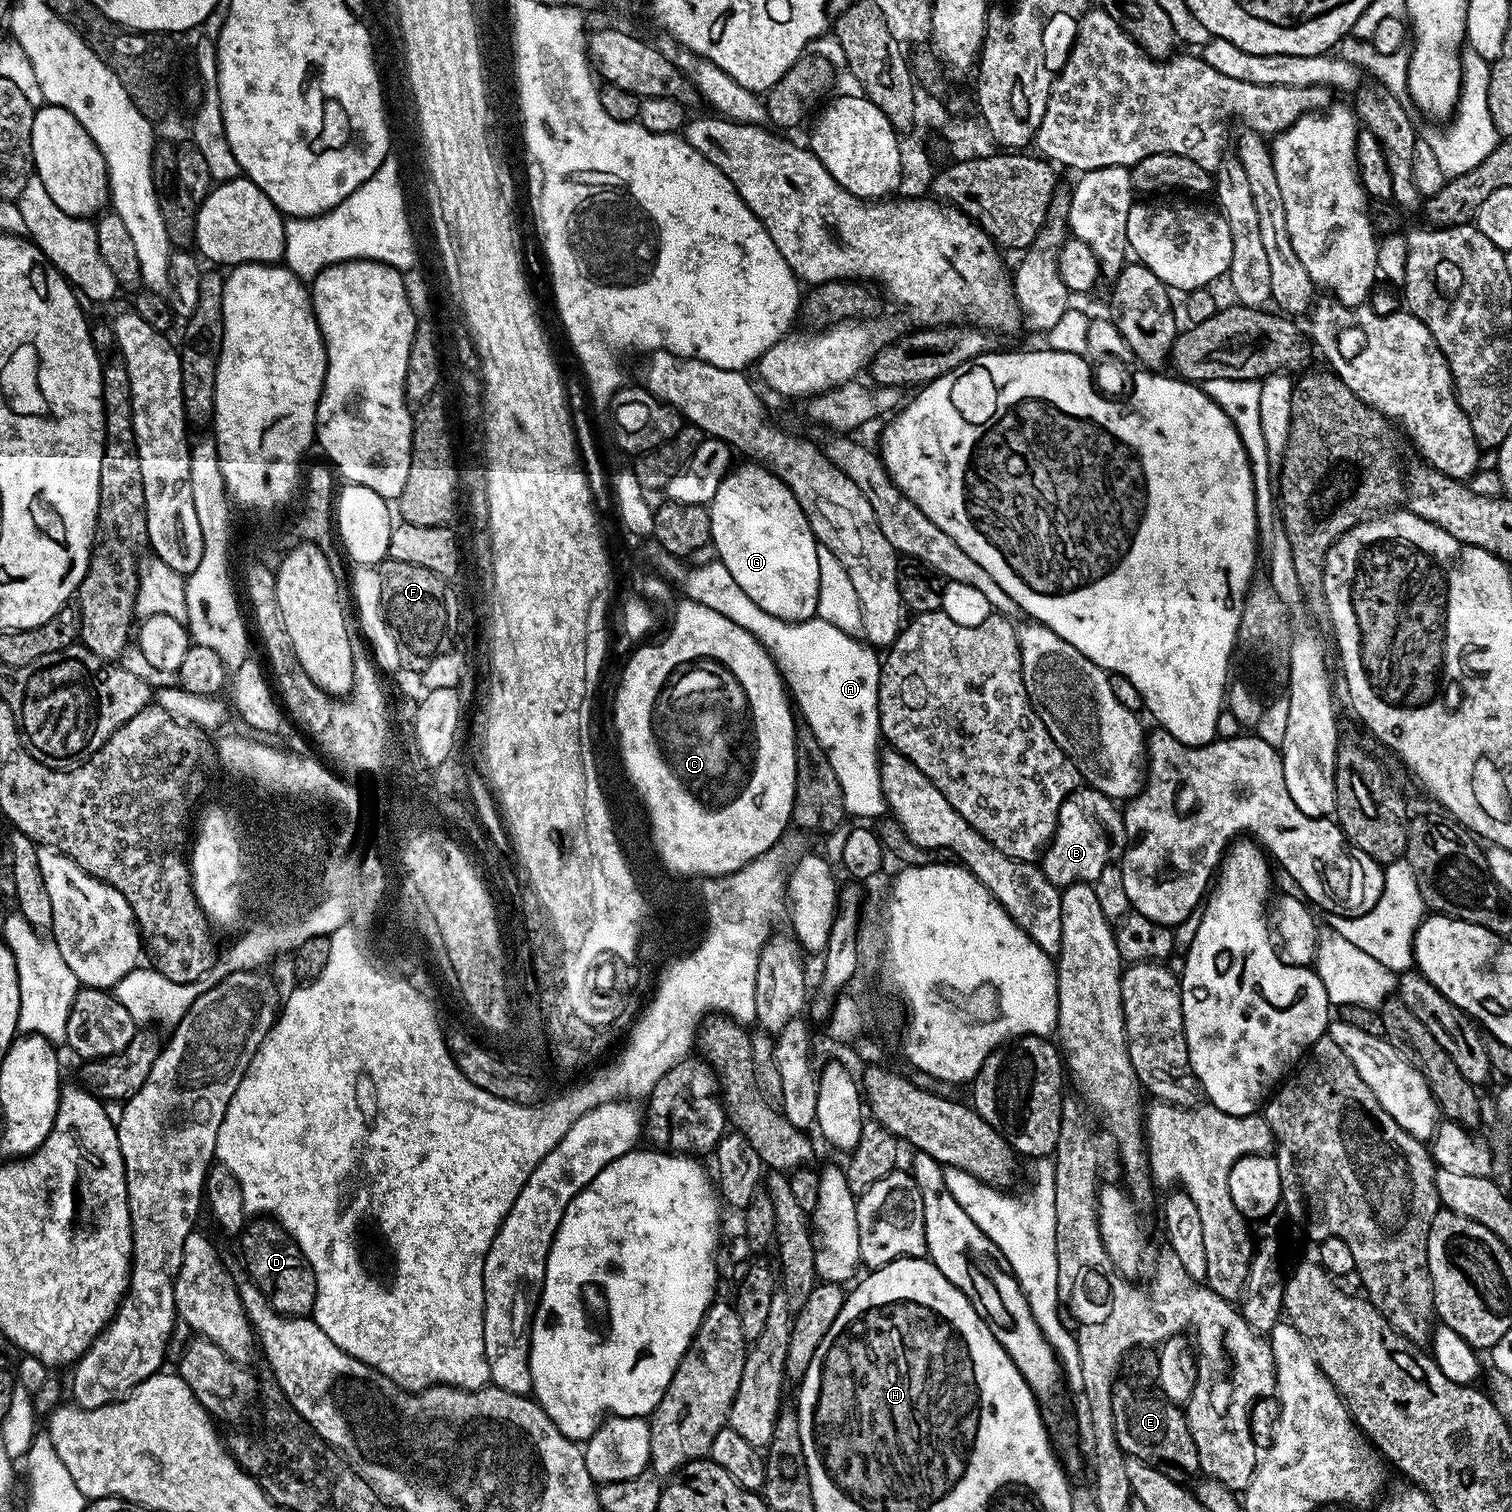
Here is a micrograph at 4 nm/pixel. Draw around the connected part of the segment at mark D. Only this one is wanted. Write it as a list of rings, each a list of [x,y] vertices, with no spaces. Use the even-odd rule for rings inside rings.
[[[252,1218],[245,1223],[238,1239],[240,1239],[240,1252],[244,1255],[243,1267],[250,1279],[260,1287],[262,1294],[266,1294],[270,1306],[283,1316],[308,1316],[316,1306],[316,1275],[312,1273],[308,1260],[291,1234],[275,1219]]]

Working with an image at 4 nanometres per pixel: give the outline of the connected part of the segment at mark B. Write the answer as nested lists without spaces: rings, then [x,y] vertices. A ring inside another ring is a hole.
[[[1081,786],[1068,795],[1056,819],[1056,834],[1042,853],[1042,867],[1046,878],[1057,886],[1077,882],[1094,882],[1110,862],[1108,843],[1112,836],[1124,840],[1124,818],[1121,809],[1098,790]]]

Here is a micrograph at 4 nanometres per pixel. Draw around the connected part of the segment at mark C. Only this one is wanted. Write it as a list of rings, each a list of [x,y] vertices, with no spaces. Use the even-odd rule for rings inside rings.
[[[688,656],[688,660],[676,660],[656,696],[652,696],[652,708],[648,708],[648,732],[652,732],[652,748],[660,756],[660,764],[672,772],[672,780],[692,796],[692,804],[700,804],[704,812],[728,812],[736,804],[736,796],[748,792],[752,776],[756,776],[756,764],[760,764],[760,732],[756,732],[756,708],[752,708],[752,696],[744,688],[744,680],[732,672],[732,664],[724,664],[720,656]]]

